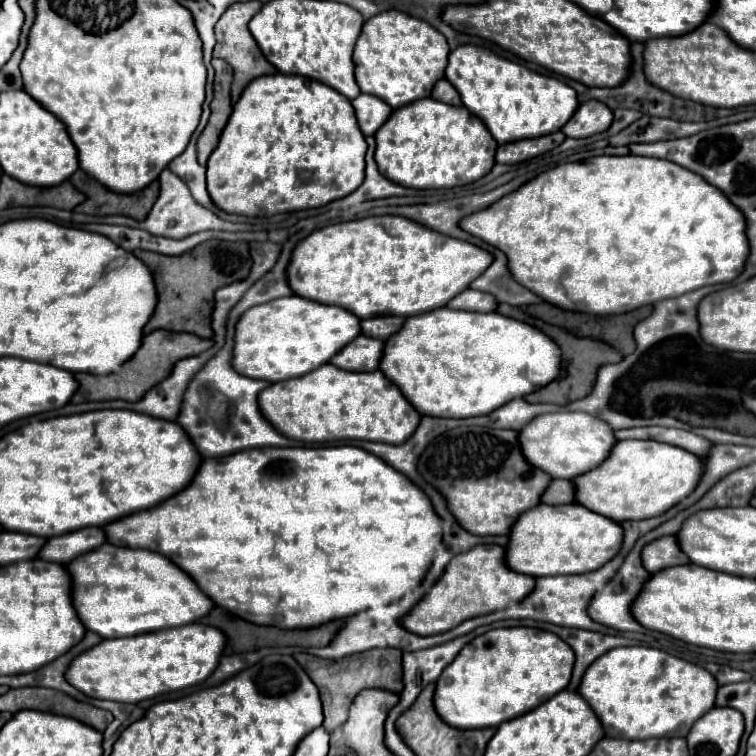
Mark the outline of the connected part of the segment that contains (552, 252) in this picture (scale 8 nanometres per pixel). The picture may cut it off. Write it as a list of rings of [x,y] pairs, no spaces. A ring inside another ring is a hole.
[[[592,157],[582,163],[564,163],[558,167],[552,167],[538,177],[530,179],[516,191],[504,195],[496,203],[492,203],[486,209],[480,209],[472,215],[466,215],[460,223],[460,229],[482,239],[484,243],[500,249],[508,257],[508,271],[514,277],[516,283],[532,291],[534,295],[542,297],[546,303],[556,305],[566,311],[578,311],[578,313],[592,313],[592,315],[614,315],[614,313],[628,313],[642,305],[652,305],[656,301],[662,301],[666,297],[684,295],[686,291],[694,291],[704,285],[716,285],[716,283],[728,283],[738,277],[738,271],[742,271],[742,263],[746,263],[746,235],[742,231],[746,229],[746,223],[742,223],[742,213],[728,203],[728,199],[718,191],[716,187],[710,187],[702,177],[694,175],[692,171],[686,171],[684,167],[678,167],[676,163],[670,163],[666,159],[654,159],[654,157]]]

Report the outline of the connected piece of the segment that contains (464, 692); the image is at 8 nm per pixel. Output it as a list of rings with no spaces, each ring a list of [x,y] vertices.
[[[510,627],[510,629],[492,629],[476,639],[472,639],[456,659],[446,667],[436,683],[434,705],[438,715],[458,729],[484,729],[498,727],[500,723],[514,719],[522,713],[528,713],[554,697],[558,691],[566,689],[572,677],[574,651],[568,643],[558,639],[558,635],[534,629],[534,627]]]

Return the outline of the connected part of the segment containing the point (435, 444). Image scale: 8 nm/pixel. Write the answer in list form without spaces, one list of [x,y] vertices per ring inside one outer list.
[[[458,427],[436,437],[422,451],[418,465],[420,477],[434,485],[446,499],[446,505],[458,525],[472,535],[508,535],[512,523],[526,509],[540,503],[542,491],[550,483],[550,475],[530,467],[518,449],[518,431],[490,429],[490,427]]]

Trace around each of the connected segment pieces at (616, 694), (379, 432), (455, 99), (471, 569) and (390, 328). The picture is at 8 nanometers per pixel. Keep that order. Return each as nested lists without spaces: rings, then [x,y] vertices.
[[[616,647],[586,671],[580,693],[600,715],[608,737],[686,737],[696,719],[714,707],[718,681],[704,667],[652,647]]]
[[[326,363],[302,377],[268,385],[258,395],[260,413],[284,437],[306,443],[334,439],[358,439],[378,443],[402,443],[414,427],[420,413],[404,399],[400,389],[390,383],[382,371],[352,373]]]
[[[440,79],[440,81],[434,85],[432,97],[434,97],[434,99],[438,99],[438,101],[442,101],[442,103],[462,105],[462,99],[460,99],[458,91],[454,89],[454,85],[452,85],[448,79]]]
[[[476,545],[470,551],[456,555],[444,569],[444,575],[424,593],[420,603],[416,603],[404,617],[402,627],[416,635],[438,635],[454,629],[466,619],[476,615],[486,615],[512,601],[524,599],[534,587],[532,577],[522,577],[510,571],[504,563],[504,547],[500,545]]]
[[[384,315],[384,317],[370,317],[364,319],[362,325],[362,335],[368,337],[376,337],[376,339],[388,339],[394,331],[398,331],[398,327],[402,327],[404,319],[402,317],[394,317],[394,315]]]

